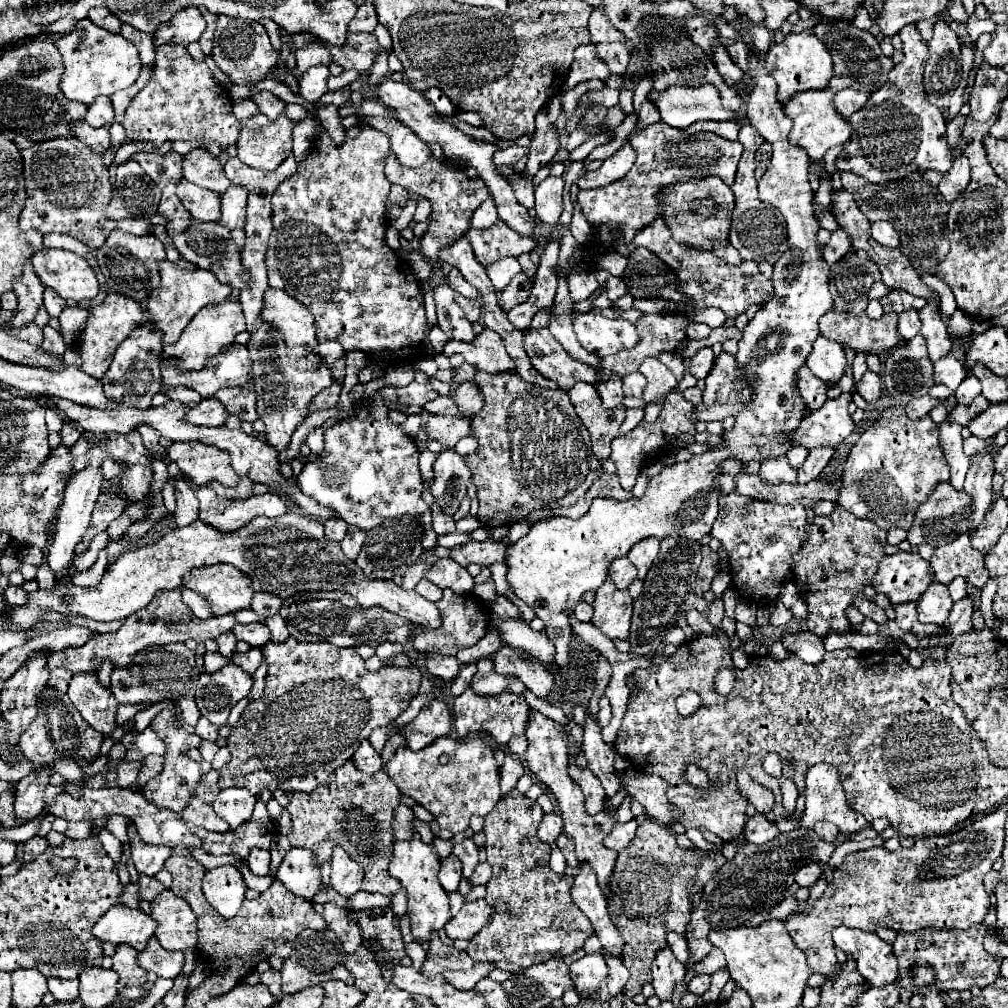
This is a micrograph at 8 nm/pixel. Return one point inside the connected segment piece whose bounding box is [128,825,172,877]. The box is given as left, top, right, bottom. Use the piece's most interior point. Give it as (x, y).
(149, 859)

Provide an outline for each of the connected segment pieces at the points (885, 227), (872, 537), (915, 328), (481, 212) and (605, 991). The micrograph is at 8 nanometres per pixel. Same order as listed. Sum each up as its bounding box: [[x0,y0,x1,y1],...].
[[872,221,900,247],[792,506,886,639],[898,309,922,341],[472,197,498,229],[594,953,630,1001]]

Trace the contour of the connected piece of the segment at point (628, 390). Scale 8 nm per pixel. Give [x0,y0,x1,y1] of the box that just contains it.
[622,371,646,397]

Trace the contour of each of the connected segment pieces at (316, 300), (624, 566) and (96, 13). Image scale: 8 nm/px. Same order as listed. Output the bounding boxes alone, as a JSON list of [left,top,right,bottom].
[[266,123,430,353],[608,557,636,589],[88,7,122,33]]

